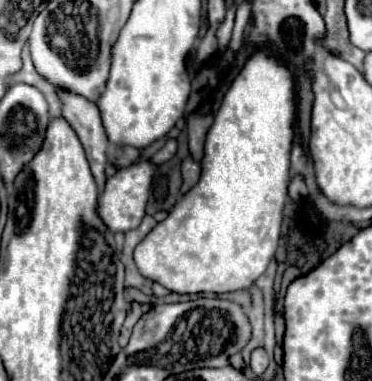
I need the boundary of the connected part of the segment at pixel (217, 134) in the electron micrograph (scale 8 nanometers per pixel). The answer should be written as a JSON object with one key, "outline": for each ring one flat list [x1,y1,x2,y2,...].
{"outline":[[266,51,252,55,232,81,206,135,202,177,178,199,168,217,160,221,134,249,134,263,142,277,160,283,172,293,228,293,248,289,268,267,280,239,282,209,288,199,288,167,294,139,294,83,286,65]]}

